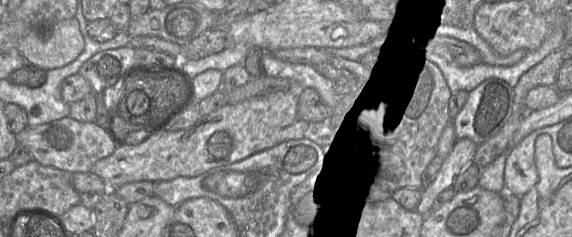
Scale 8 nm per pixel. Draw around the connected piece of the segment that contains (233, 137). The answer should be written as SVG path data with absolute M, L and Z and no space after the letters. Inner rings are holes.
M275 93L241 103L227 104L221 109L203 117L197 124L186 130L161 130L138 145L117 144L114 152L98 160L91 168L92 173L99 176L108 189L116 190L120 186L136 181L167 181L179 176L196 177L211 169L231 165L256 153L270 149L279 144L279 134L297 118L298 95L291 93Z

